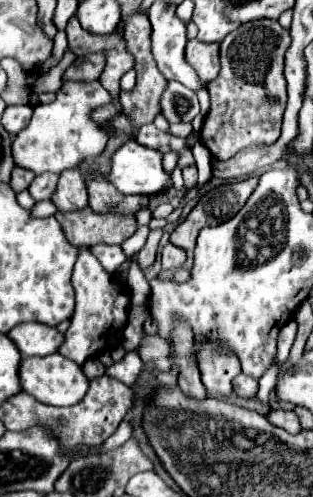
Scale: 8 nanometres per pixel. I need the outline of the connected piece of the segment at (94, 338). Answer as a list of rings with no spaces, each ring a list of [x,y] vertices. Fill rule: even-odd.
[[[86,247],[80,249],[78,261],[74,265],[72,273],[72,287],[76,291],[76,309],[70,319],[70,329],[64,333],[64,343],[58,347],[58,353],[76,361],[82,365],[88,357],[94,357],[112,349],[122,343],[122,331],[128,321],[128,309],[130,309],[130,295],[124,289],[124,293],[114,285],[114,279],[110,273],[102,269],[102,265]]]

